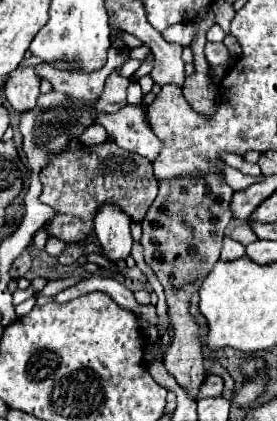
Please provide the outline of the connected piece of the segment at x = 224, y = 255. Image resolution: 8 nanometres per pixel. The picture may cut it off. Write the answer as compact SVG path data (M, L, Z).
M225 238L219 260L237 260L237 258L241 258L241 256L245 256L243 244L239 244L239 242L231 240L231 238Z

